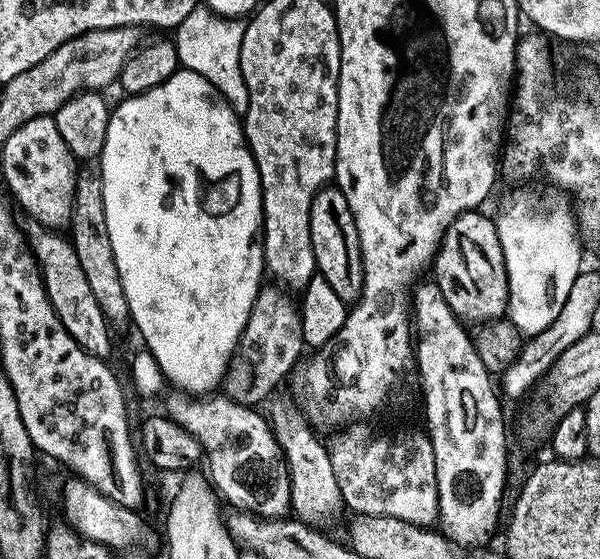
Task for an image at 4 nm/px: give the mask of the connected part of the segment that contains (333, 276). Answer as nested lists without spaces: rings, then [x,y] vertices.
[[[329,184],[321,187],[310,204],[310,244],[314,248],[314,260],[319,274],[338,292],[346,304],[355,303],[363,285],[364,265],[360,259],[360,241],[354,216],[346,204],[346,196],[339,186]]]

